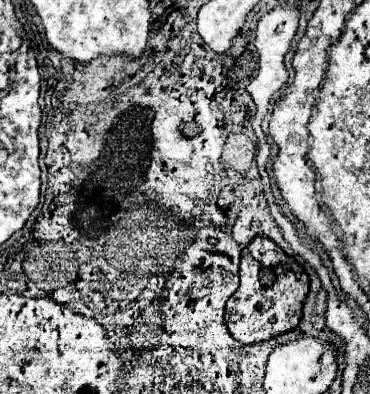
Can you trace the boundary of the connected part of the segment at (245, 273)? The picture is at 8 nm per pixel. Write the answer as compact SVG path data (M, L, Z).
M255 237L241 253L241 285L229 297L225 315L231 335L241 343L261 343L285 331L297 329L301 321L303 301L309 291L305 269L285 255L267 237Z

